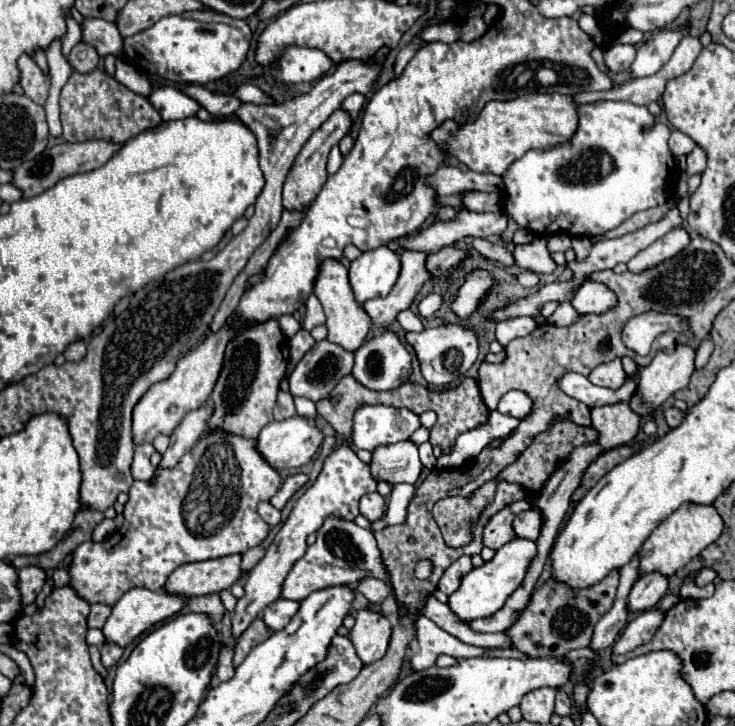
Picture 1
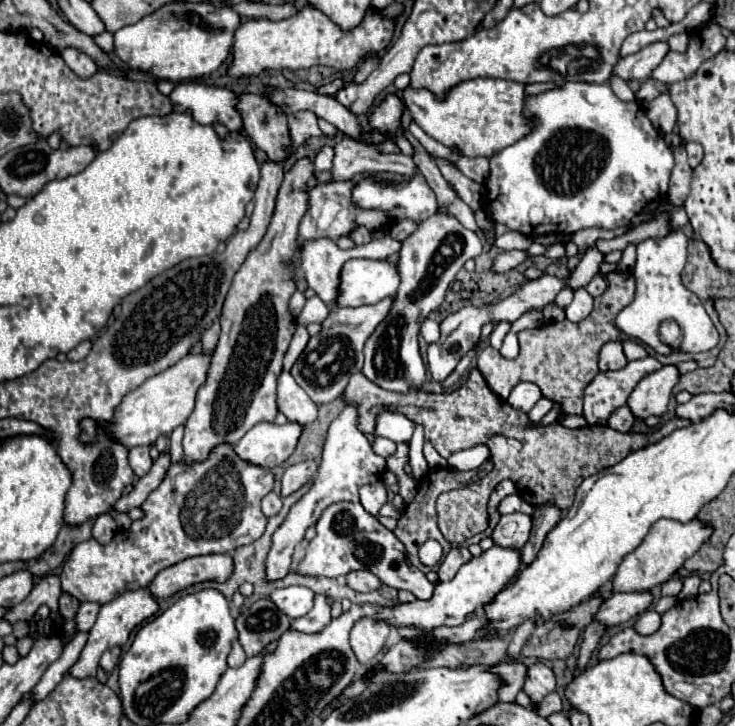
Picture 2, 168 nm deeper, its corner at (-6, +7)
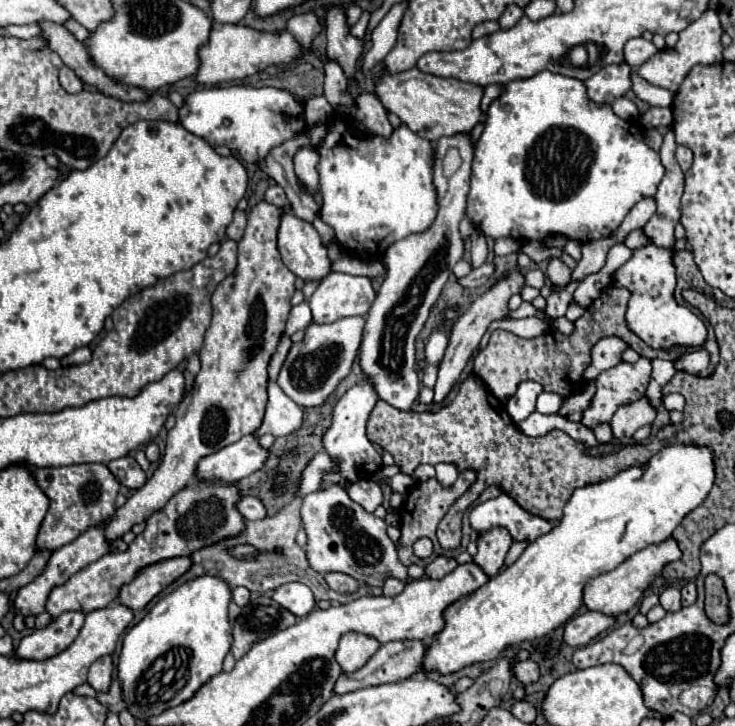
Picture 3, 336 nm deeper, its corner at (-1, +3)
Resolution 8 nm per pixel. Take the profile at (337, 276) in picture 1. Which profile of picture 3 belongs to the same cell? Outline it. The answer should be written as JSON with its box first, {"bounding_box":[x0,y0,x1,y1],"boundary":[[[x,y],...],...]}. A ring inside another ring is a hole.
{"bounding_box":[277,207,333,281],"boundary":[[[285,207],[281,219],[277,243],[287,269],[303,281],[321,281],[331,273],[333,261],[329,259],[319,233],[311,223],[297,219],[289,207]]]}

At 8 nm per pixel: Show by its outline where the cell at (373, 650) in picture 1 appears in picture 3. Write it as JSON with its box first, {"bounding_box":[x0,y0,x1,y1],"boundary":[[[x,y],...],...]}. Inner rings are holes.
{"bounding_box":[335,633,379,673],"boundary":[[[345,633],[339,641],[339,649],[335,653],[337,663],[343,667],[345,673],[361,669],[379,649],[379,641],[365,633]]]}

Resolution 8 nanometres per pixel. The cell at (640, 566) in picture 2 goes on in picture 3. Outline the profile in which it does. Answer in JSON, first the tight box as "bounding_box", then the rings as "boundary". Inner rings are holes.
{"bounding_box":[583,537,683,615],"boundary":[[[673,537],[655,543],[655,545],[647,545],[645,549],[637,551],[635,555],[631,555],[629,559],[625,559],[621,565],[617,565],[613,571],[603,573],[599,577],[595,577],[591,583],[587,583],[585,587],[585,595],[583,595],[583,603],[587,605],[587,609],[591,611],[601,611],[601,613],[609,613],[609,615],[621,615],[625,611],[629,611],[639,597],[643,595],[643,591],[663,573],[663,567],[667,563],[679,561],[683,557],[677,541]]]}

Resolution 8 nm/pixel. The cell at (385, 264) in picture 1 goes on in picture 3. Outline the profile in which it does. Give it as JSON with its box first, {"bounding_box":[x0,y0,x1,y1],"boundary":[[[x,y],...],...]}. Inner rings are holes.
{"bounding_box":[309,271,377,323],"boundary":[[[331,271],[321,279],[317,291],[309,299],[315,323],[333,323],[343,317],[365,315],[377,293],[369,277]]]}

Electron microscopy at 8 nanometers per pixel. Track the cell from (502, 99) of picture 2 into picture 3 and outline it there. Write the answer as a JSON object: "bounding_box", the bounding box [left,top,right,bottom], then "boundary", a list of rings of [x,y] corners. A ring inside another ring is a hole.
{"bounding_box":[375,67,485,143],"boundary":[[[413,67],[397,75],[383,73],[375,83],[375,93],[387,111],[395,113],[409,129],[413,129],[413,133],[433,143],[441,137],[451,137],[453,133],[471,133],[477,123],[485,123],[485,111],[481,109],[481,85],[457,79],[439,79]]]}

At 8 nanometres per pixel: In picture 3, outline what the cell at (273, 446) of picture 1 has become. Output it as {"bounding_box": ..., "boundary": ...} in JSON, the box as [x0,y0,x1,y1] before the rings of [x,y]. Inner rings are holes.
{"bounding_box":[197,435,269,483],"boundary":[[[245,435],[237,443],[231,443],[221,451],[203,457],[197,465],[197,477],[217,477],[227,483],[237,483],[239,479],[259,471],[267,459],[269,449],[261,447],[259,437]]]}

